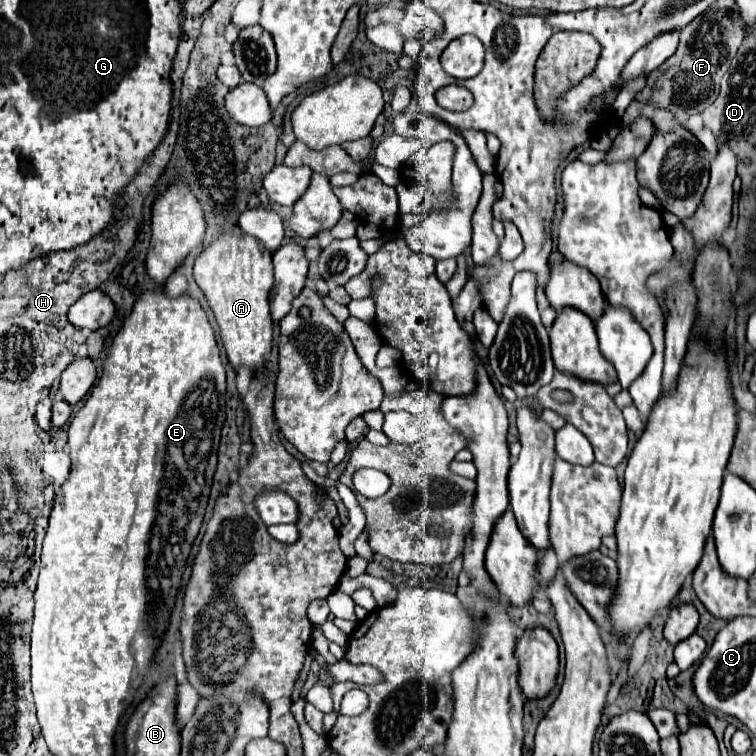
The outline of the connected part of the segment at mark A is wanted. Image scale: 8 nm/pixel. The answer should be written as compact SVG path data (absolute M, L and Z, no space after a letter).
M233 226L233 230L221 232L221 236L197 256L193 276L215 312L221 340L233 368L237 370L241 364L247 364L253 372L259 372L261 366L265 366L265 354L271 352L273 340L273 322L269 316L269 292L273 286L271 252L265 250L257 238L249 238L239 226Z

